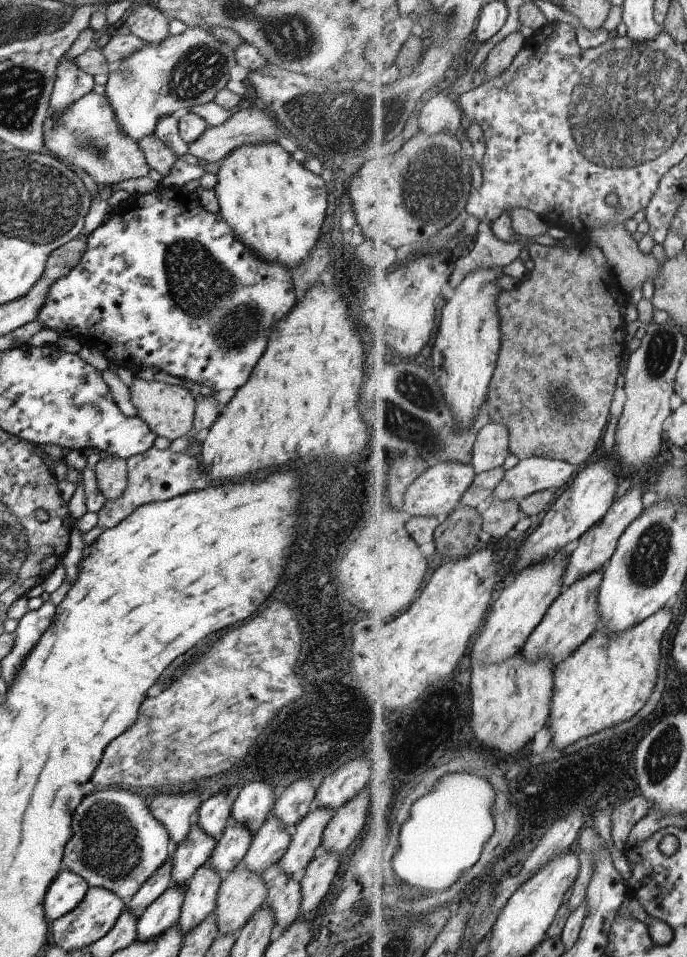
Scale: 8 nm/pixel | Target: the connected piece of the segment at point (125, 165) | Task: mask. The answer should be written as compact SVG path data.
M92 90L60 113L53 113L50 120L47 116L42 143L55 158L88 174L97 185L96 192L102 196L117 190L117 186L121 186L121 182L129 182L129 178L145 178L149 174L150 168L138 148L138 141L122 133L105 95Z

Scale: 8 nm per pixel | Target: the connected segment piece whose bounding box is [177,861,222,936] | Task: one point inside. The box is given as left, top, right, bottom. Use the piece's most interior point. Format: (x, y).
(200, 892)

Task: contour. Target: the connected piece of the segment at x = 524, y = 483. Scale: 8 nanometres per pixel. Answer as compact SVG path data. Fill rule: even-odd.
M533 456L520 460L506 472L503 482L495 489L493 500L516 500L519 503L532 494L565 488L580 468L563 459Z

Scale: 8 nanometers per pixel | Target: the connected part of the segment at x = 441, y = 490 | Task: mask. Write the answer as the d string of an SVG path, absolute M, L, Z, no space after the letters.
M445 461L423 473L414 482L409 482L407 492L400 501L400 510L407 517L448 516L477 478L476 468L471 463Z

